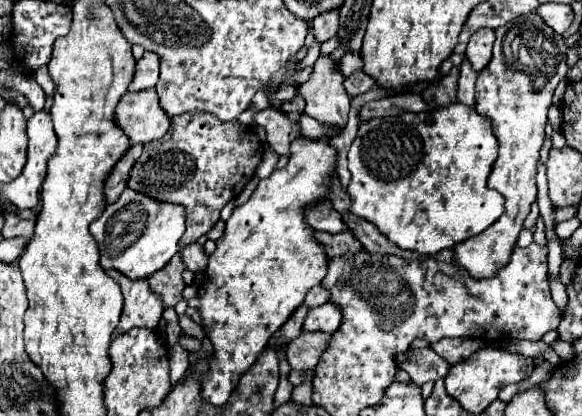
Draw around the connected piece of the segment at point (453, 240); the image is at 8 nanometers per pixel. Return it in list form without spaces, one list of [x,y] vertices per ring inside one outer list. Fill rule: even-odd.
[[[460,102],[450,104],[448,108],[436,110],[436,112],[420,112],[420,114],[400,114],[400,116],[390,116],[390,118],[374,118],[370,122],[360,124],[358,134],[348,150],[348,170],[352,174],[350,184],[348,184],[348,194],[350,194],[350,212],[372,222],[392,244],[396,244],[402,250],[410,250],[410,252],[418,252],[420,256],[434,256],[440,250],[446,248],[454,248],[456,244],[480,234],[482,230],[486,230],[492,222],[496,222],[496,218],[500,218],[500,214],[504,212],[504,196],[496,190],[490,190],[486,180],[488,174],[492,170],[492,164],[498,156],[498,142],[492,134],[492,122],[488,122],[488,118],[482,118],[476,114],[474,108],[464,106]]]

